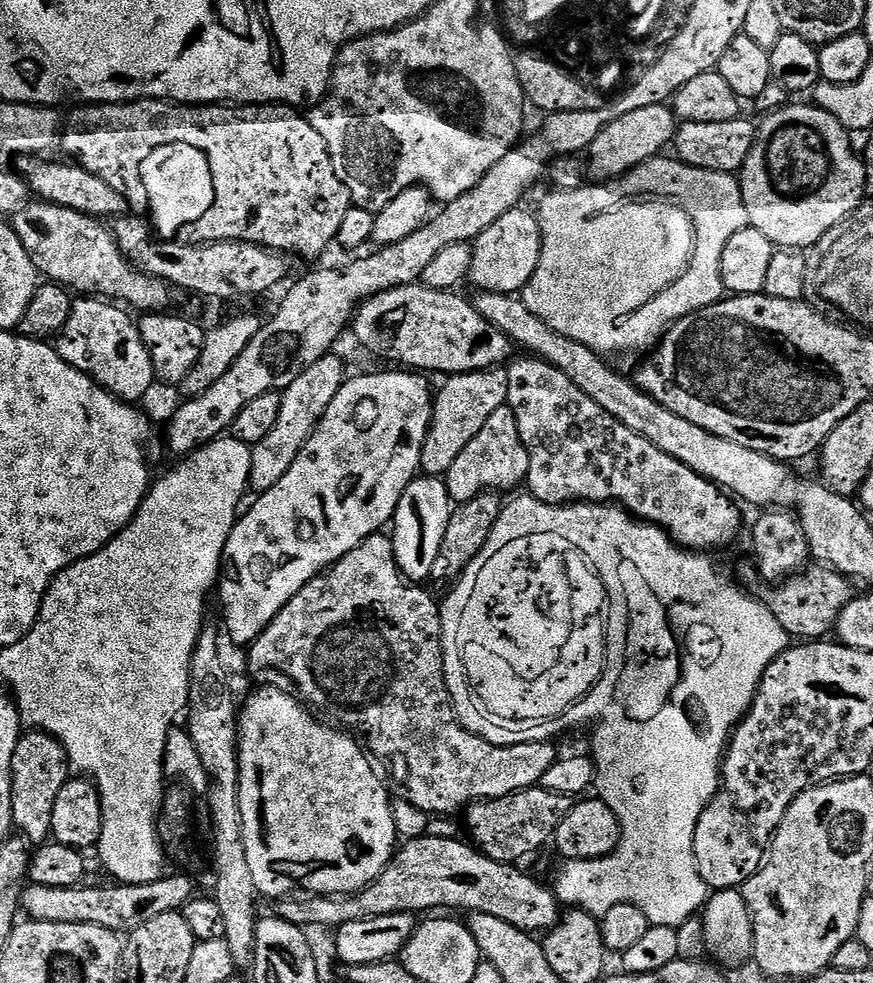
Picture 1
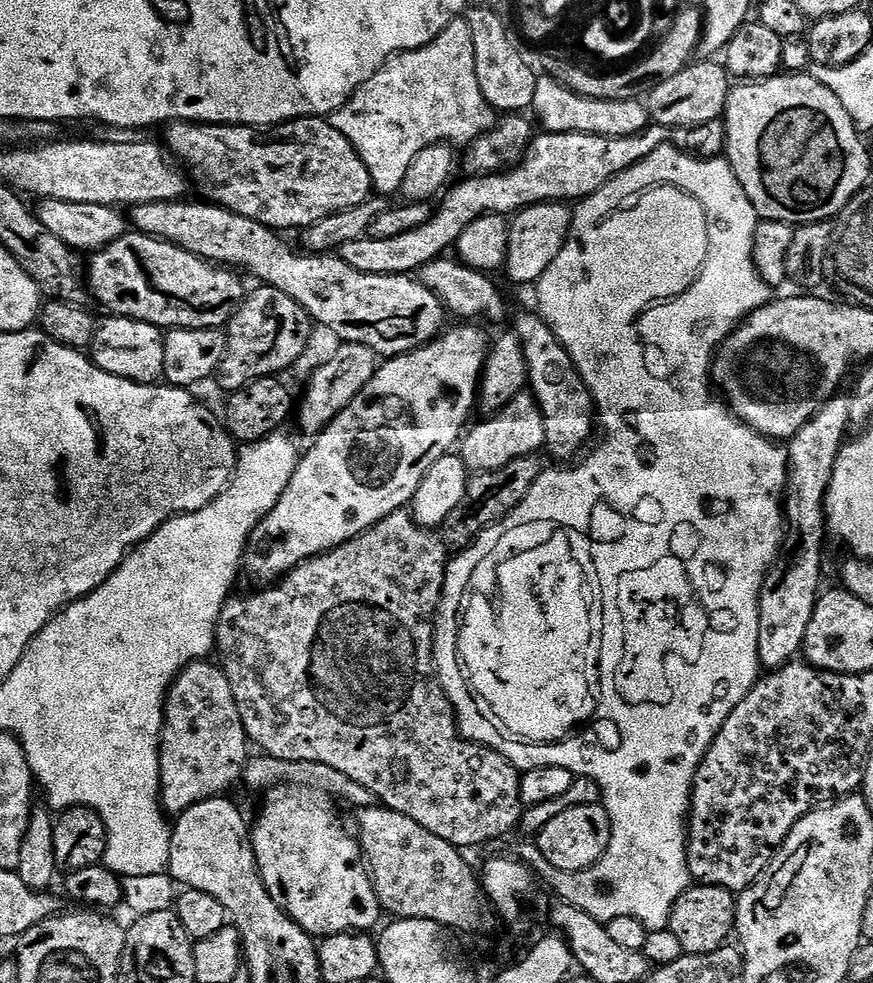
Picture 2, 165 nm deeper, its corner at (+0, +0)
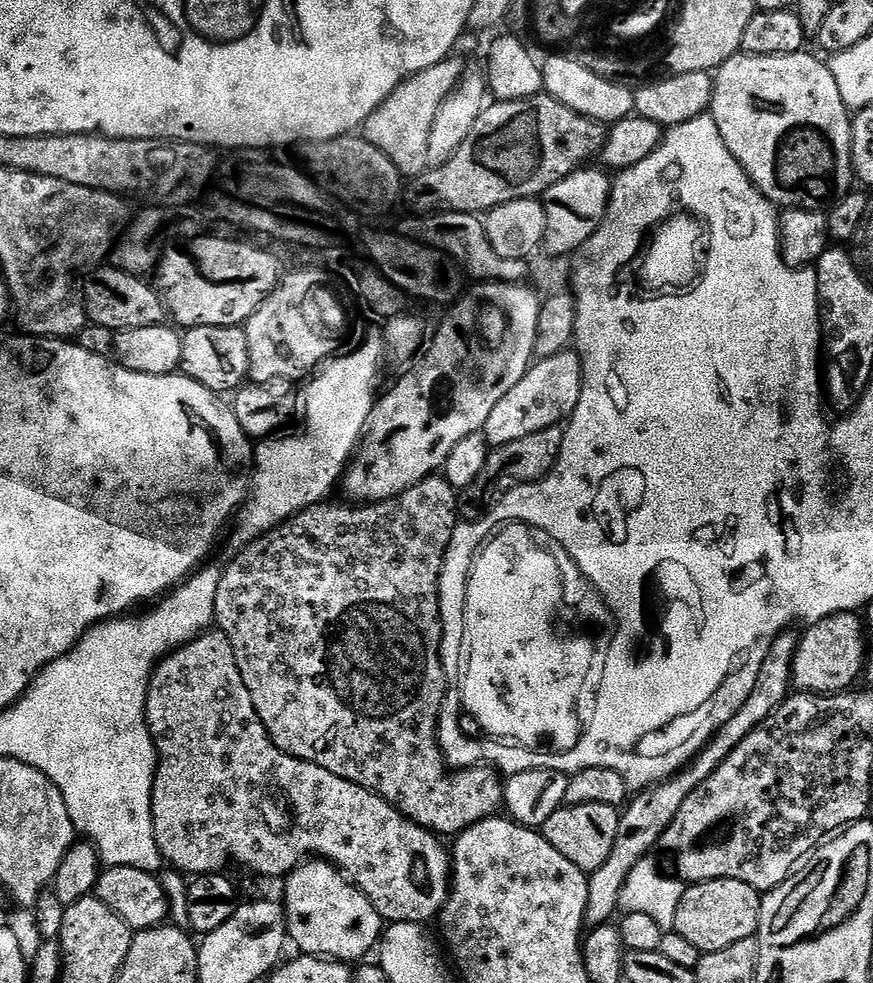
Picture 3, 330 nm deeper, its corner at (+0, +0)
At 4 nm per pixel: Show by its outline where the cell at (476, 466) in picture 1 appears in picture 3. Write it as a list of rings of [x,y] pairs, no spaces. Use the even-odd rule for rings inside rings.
[[[565,350],[545,360],[537,359],[522,382],[518,382],[518,386],[514,386],[514,390],[498,401],[494,410],[490,410],[490,418],[486,418],[482,429],[489,445],[499,450],[510,442],[538,434],[538,430],[554,428],[571,420],[578,406],[578,398],[582,398],[583,385],[584,367],[579,351]]]

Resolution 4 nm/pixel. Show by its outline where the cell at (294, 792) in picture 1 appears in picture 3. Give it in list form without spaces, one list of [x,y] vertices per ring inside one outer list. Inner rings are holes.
[[[312,858],[297,863],[296,869],[288,873],[283,884],[286,932],[291,943],[293,940],[303,955],[360,962],[371,948],[373,951],[379,945],[382,921],[378,910],[374,910],[374,906],[356,889],[355,884],[351,884],[343,872],[328,861]]]

